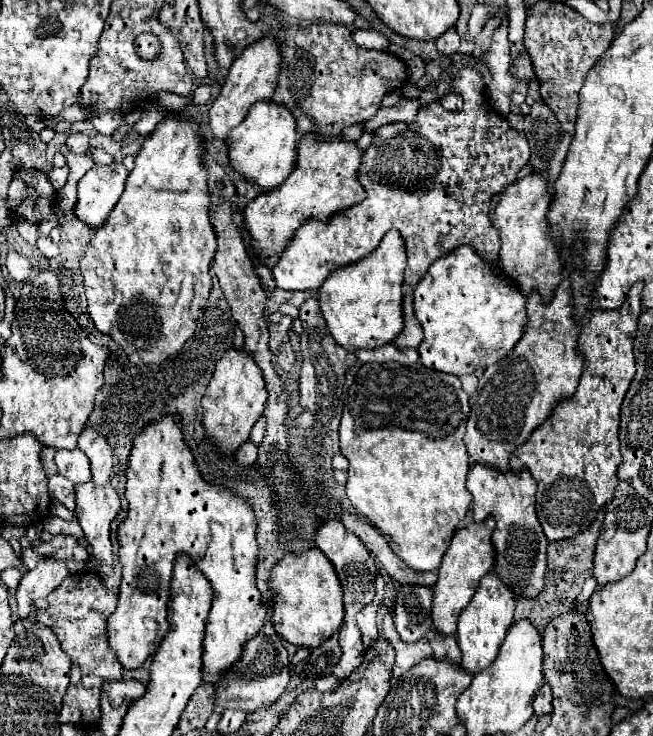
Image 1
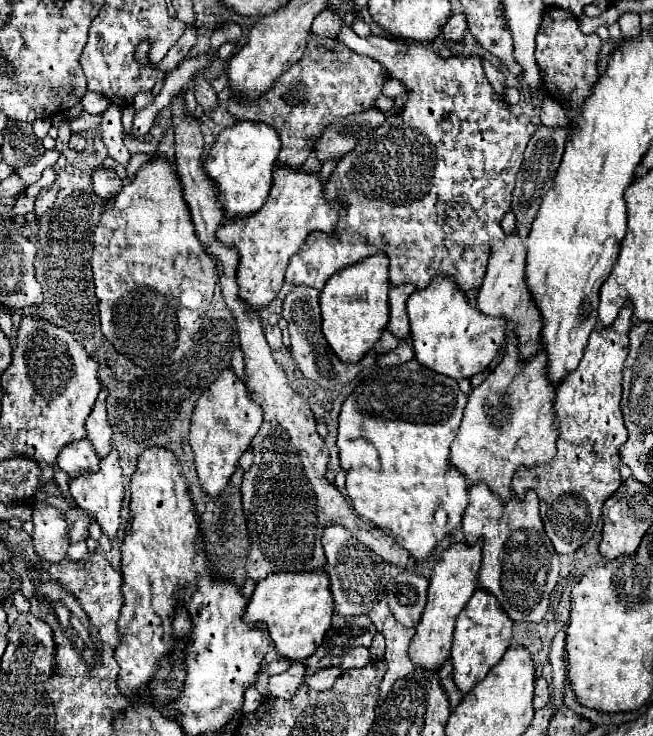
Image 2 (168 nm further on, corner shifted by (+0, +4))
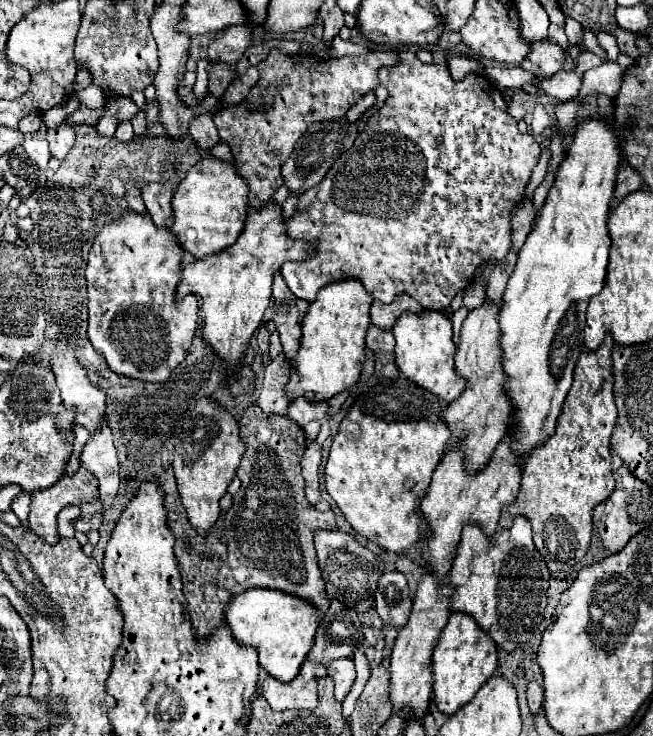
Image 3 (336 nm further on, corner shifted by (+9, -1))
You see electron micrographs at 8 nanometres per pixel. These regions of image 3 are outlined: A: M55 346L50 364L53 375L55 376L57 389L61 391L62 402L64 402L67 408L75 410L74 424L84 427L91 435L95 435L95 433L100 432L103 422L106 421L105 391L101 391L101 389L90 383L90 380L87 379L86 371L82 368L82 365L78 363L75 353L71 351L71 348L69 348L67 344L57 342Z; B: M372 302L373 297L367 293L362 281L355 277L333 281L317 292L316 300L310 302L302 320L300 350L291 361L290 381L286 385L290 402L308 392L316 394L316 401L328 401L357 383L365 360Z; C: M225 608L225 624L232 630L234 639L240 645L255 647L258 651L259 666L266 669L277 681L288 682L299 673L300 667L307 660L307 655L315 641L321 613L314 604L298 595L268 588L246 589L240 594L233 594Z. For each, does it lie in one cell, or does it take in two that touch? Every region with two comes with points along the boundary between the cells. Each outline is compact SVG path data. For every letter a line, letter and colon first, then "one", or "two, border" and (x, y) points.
A: one
B: one
C: one

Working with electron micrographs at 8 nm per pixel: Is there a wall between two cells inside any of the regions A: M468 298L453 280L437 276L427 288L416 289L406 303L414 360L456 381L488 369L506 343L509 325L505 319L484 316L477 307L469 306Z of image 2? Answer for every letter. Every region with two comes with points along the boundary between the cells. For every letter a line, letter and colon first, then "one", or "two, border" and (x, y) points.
A: one

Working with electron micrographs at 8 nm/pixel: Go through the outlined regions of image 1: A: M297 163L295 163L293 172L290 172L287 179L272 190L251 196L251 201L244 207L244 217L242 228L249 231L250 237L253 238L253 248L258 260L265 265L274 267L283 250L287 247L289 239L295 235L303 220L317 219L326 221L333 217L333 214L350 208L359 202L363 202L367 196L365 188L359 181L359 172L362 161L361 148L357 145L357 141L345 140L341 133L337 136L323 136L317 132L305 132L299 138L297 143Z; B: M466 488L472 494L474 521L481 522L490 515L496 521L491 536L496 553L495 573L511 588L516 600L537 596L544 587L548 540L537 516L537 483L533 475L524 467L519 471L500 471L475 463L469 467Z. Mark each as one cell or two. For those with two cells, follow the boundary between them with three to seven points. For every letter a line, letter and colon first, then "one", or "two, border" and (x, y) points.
A: one
B: one

